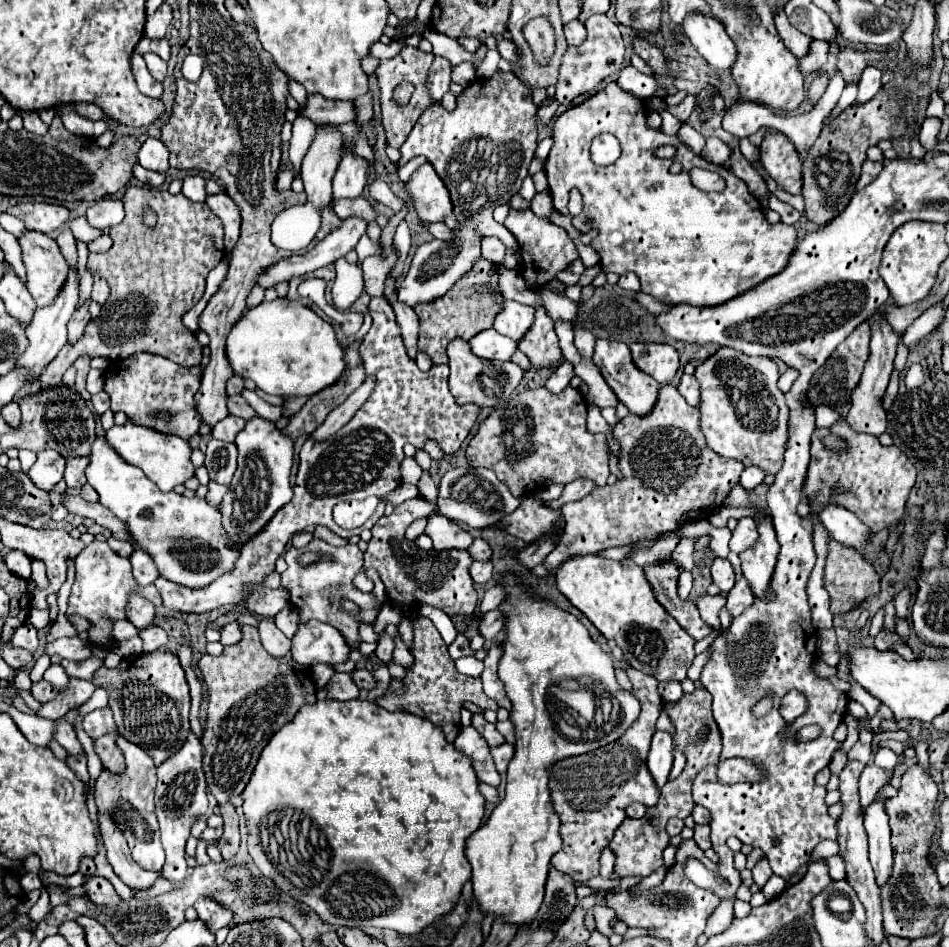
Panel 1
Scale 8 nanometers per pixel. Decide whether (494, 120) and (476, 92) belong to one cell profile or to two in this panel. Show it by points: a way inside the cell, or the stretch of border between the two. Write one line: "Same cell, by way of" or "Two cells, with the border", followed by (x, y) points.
Same cell, by way of (481, 116)

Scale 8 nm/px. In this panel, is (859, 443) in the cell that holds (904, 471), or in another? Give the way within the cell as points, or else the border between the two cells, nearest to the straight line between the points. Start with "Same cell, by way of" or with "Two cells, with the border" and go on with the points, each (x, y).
Same cell, by way of (897, 468), (881, 467)

